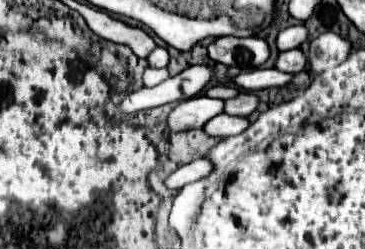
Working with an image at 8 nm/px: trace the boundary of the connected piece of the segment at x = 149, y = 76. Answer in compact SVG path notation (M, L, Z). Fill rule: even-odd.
M146 68L144 72L144 86L156 86L168 78L168 68Z

